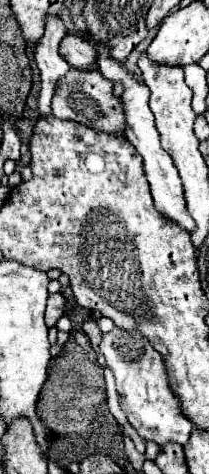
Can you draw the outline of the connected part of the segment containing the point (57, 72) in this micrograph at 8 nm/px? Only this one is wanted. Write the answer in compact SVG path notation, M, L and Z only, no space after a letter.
M48 17L46 33L44 33L42 41L36 45L36 65L38 65L40 77L42 77L42 91L38 97L40 117L48 117L52 113L50 103L56 93L58 81L70 71L68 61L58 51L58 45L64 35L66 35L66 27L64 27L62 19Z

